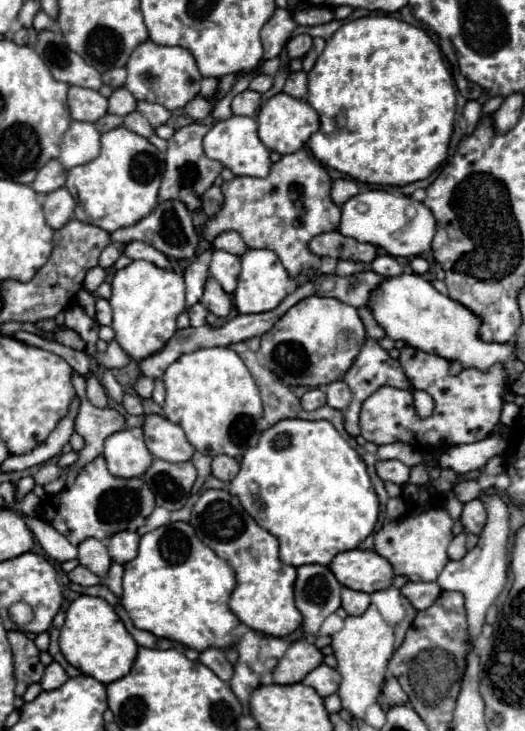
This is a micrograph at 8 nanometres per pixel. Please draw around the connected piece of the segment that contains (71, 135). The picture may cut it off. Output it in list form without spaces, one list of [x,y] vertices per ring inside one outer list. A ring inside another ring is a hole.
[[[72,122],[60,142],[60,164],[66,170],[92,162],[100,156],[100,132],[90,122]]]

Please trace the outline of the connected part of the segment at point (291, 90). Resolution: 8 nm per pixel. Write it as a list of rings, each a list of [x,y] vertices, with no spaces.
[[[300,70],[296,74],[290,74],[288,80],[286,80],[286,86],[284,86],[284,92],[292,98],[306,98],[306,92],[308,92],[308,76]]]

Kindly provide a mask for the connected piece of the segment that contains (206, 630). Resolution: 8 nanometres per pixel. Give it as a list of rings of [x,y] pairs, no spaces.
[[[174,522],[156,528],[140,538],[138,556],[124,564],[124,594],[122,606],[130,614],[132,622],[140,630],[148,630],[158,638],[168,638],[184,644],[186,648],[204,652],[208,648],[228,650],[234,646],[232,630],[240,624],[238,616],[228,608],[228,598],[236,588],[236,576],[230,564],[218,558],[194,532],[188,522]]]

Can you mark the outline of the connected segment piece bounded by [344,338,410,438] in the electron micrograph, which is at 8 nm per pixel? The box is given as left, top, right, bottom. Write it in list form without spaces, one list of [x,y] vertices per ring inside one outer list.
[[[366,340],[364,342],[364,346],[362,346],[362,350],[360,350],[360,354],[358,354],[358,358],[354,360],[354,364],[352,364],[352,368],[350,368],[350,372],[344,376],[344,382],[350,386],[350,390],[352,390],[352,402],[350,402],[350,406],[348,406],[348,410],[346,410],[346,432],[350,434],[350,436],[360,436],[360,428],[358,428],[358,416],[360,416],[360,406],[362,406],[362,402],[372,394],[372,392],[376,392],[380,386],[384,386],[384,384],[388,384],[388,386],[394,386],[394,388],[410,388],[410,384],[408,384],[408,380],[406,380],[406,376],[404,376],[404,370],[402,370],[402,366],[400,366],[400,362],[398,360],[394,360],[394,358],[390,358],[390,354],[376,342],[376,340]]]

